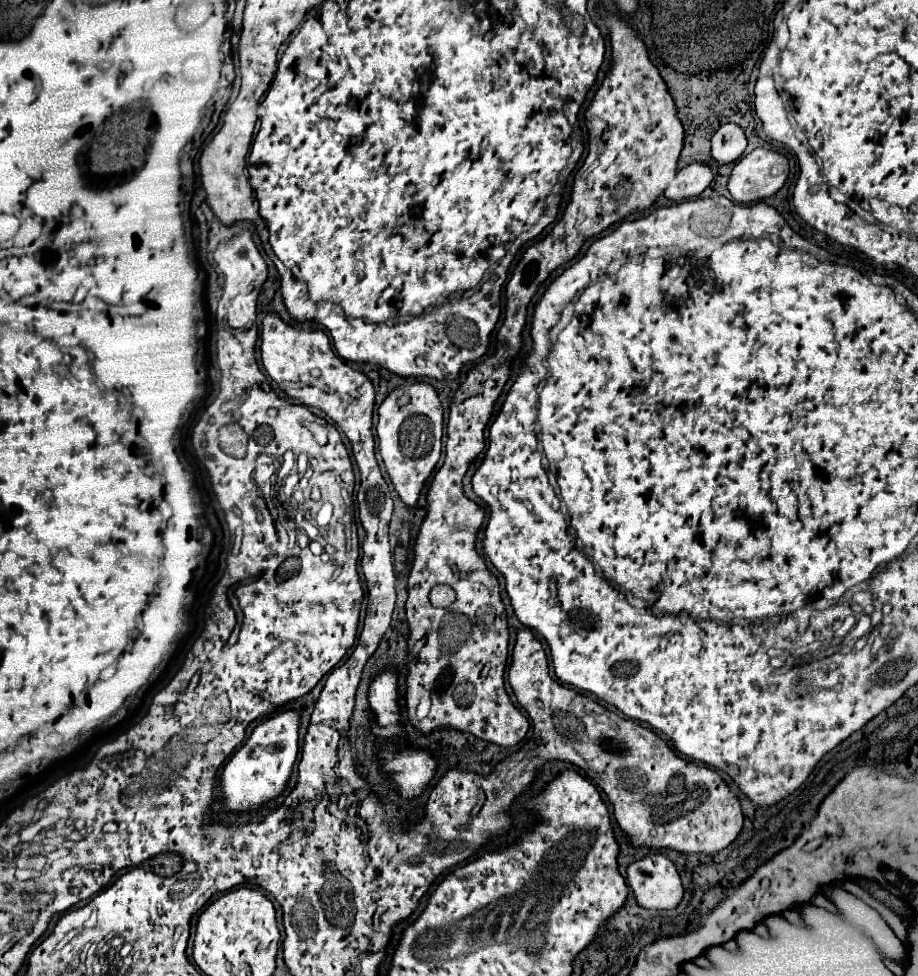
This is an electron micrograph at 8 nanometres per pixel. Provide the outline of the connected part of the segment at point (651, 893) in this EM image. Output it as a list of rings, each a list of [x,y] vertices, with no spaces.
[[[650,852],[646,858],[630,864],[626,882],[636,902],[648,910],[676,908],[684,896],[676,866],[660,852]]]

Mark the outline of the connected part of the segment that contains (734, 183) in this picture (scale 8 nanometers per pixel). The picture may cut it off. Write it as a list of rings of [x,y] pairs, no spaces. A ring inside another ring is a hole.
[[[756,148],[732,168],[728,190],[740,204],[774,196],[788,178],[788,160],[768,148]]]

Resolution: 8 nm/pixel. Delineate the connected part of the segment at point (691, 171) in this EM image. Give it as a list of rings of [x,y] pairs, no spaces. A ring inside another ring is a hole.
[[[690,164],[678,170],[676,178],[666,188],[664,196],[672,202],[680,202],[684,198],[700,196],[712,182],[712,170],[706,164]]]

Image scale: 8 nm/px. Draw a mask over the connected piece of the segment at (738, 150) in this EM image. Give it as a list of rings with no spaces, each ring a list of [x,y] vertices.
[[[724,124],[712,136],[712,150],[710,156],[720,164],[736,162],[746,150],[746,136],[740,126]]]

